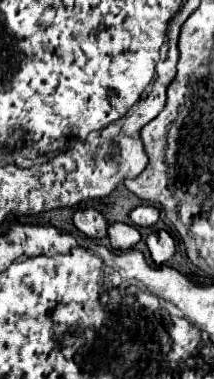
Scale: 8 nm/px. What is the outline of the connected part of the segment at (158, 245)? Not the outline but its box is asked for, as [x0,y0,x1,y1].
[146,231,176,265]

